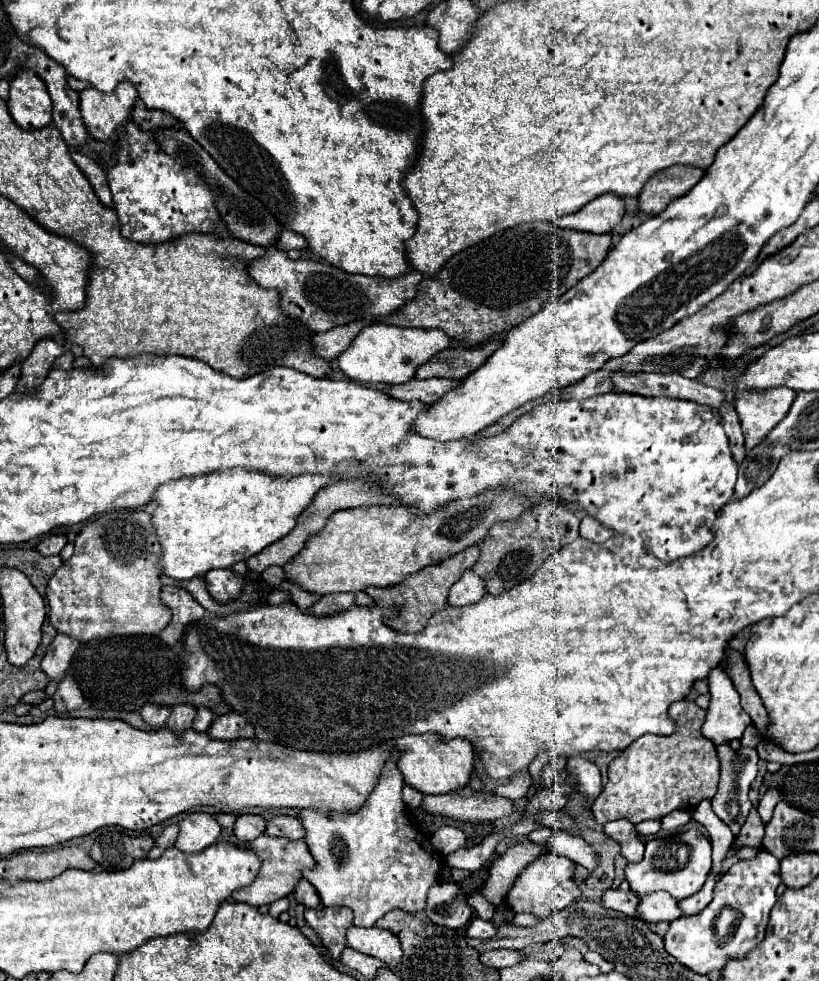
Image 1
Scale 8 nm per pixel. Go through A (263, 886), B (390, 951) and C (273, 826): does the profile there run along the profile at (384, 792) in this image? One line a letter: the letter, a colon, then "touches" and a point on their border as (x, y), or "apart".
A: touches (311, 855)
B: touches (363, 926)
C: touches (303, 827)

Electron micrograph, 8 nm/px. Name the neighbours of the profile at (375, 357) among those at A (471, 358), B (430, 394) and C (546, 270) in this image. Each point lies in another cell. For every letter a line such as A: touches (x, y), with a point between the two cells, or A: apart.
A: touches (429, 359)
B: touches (403, 383)
C: touches (393, 325)

